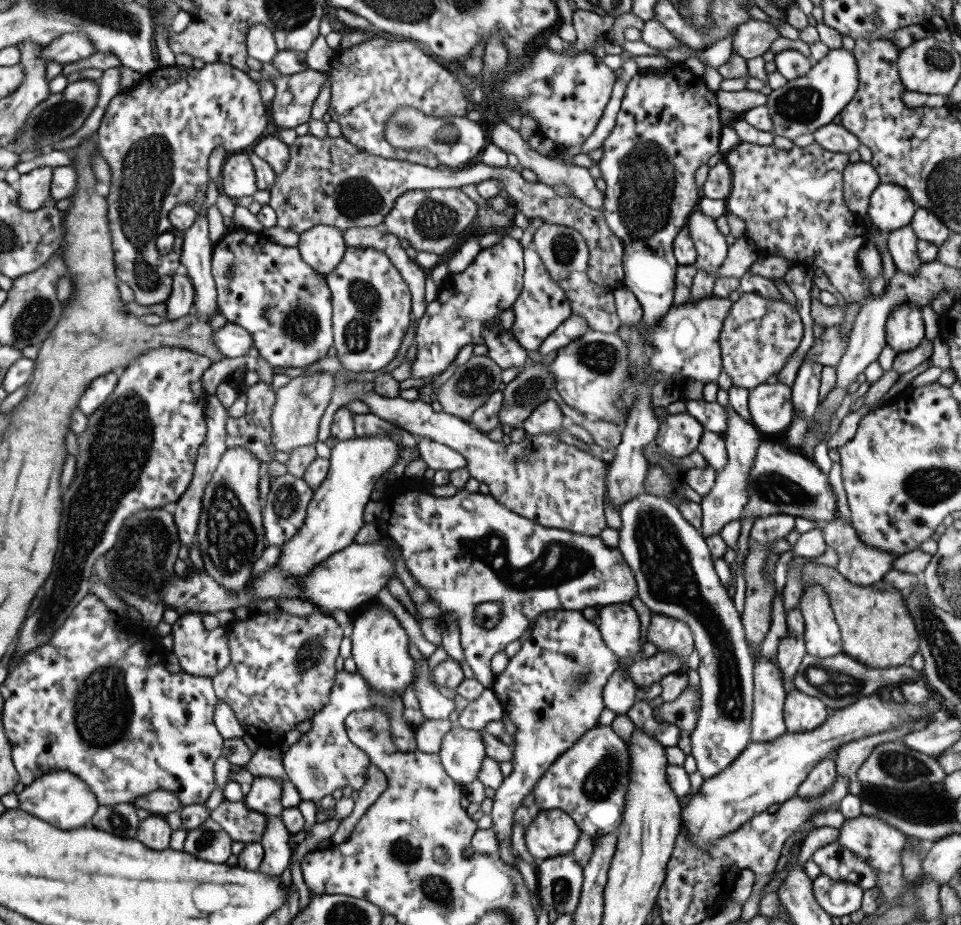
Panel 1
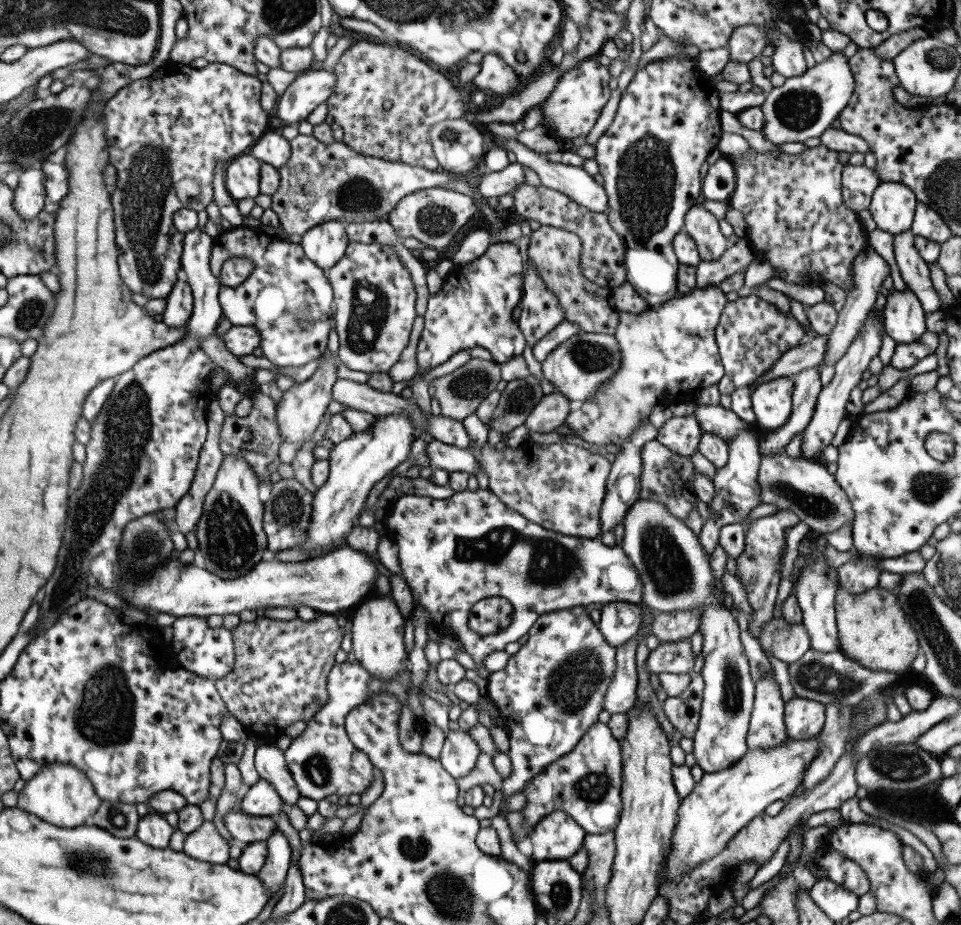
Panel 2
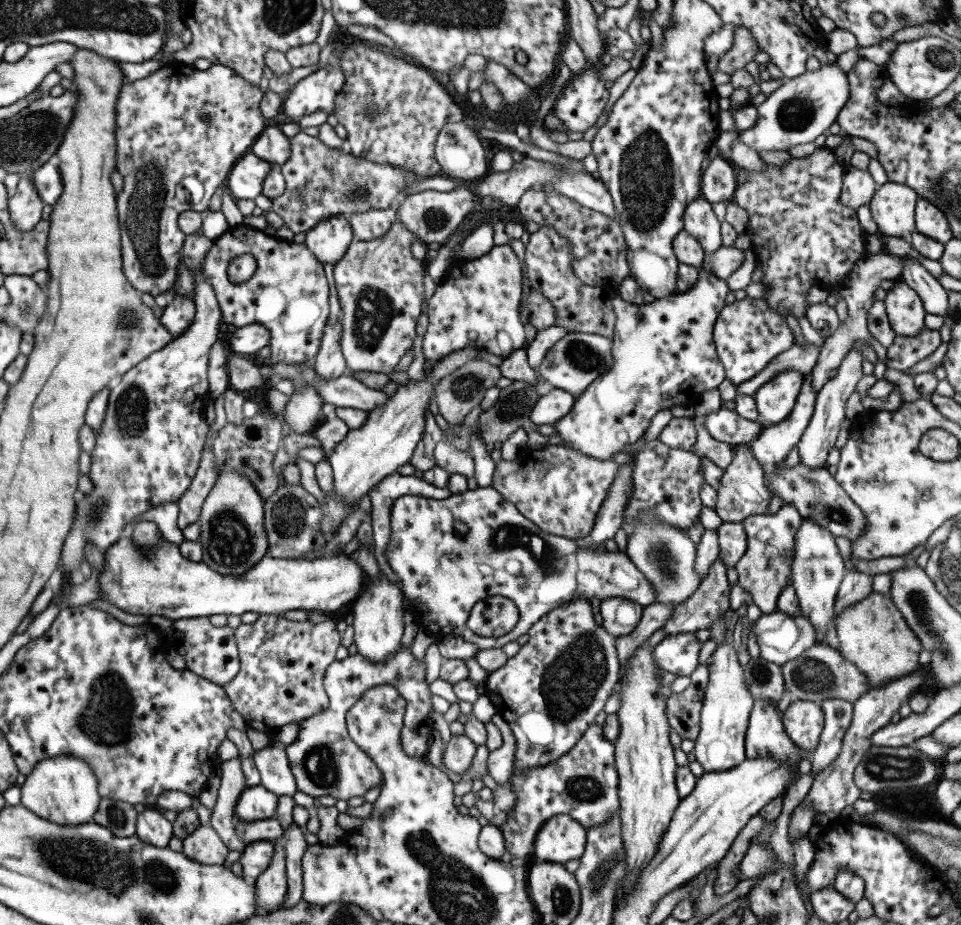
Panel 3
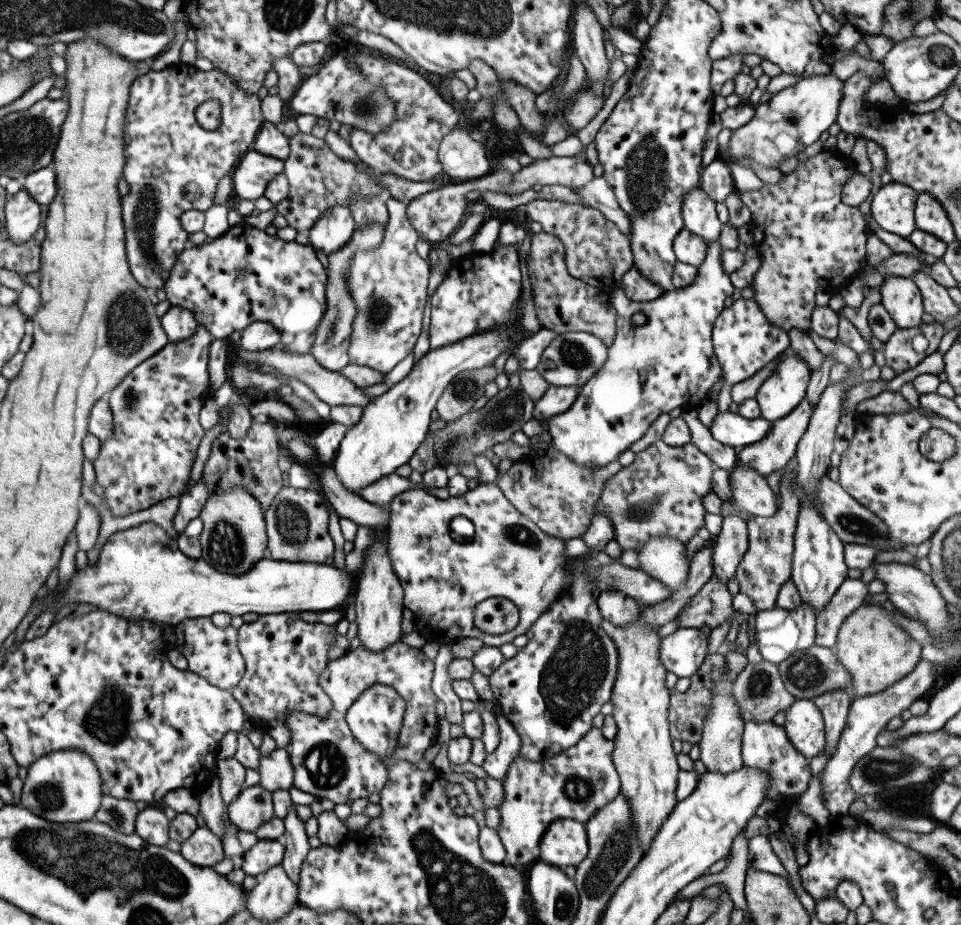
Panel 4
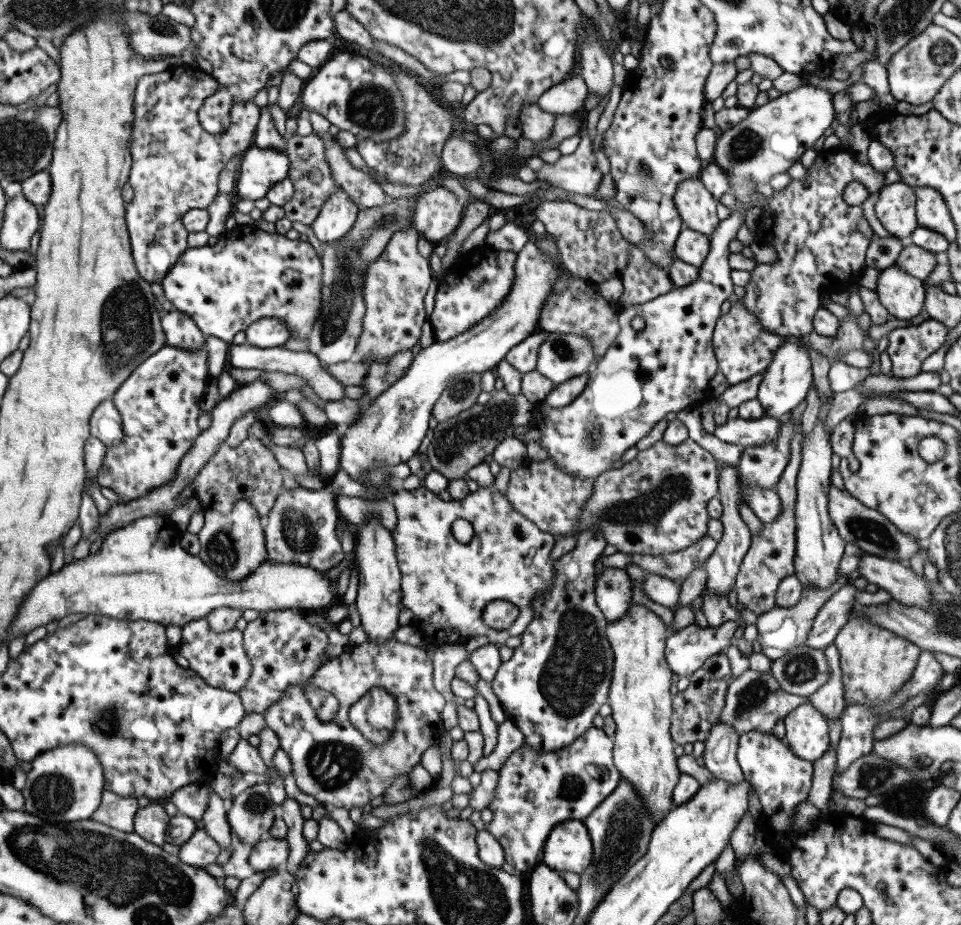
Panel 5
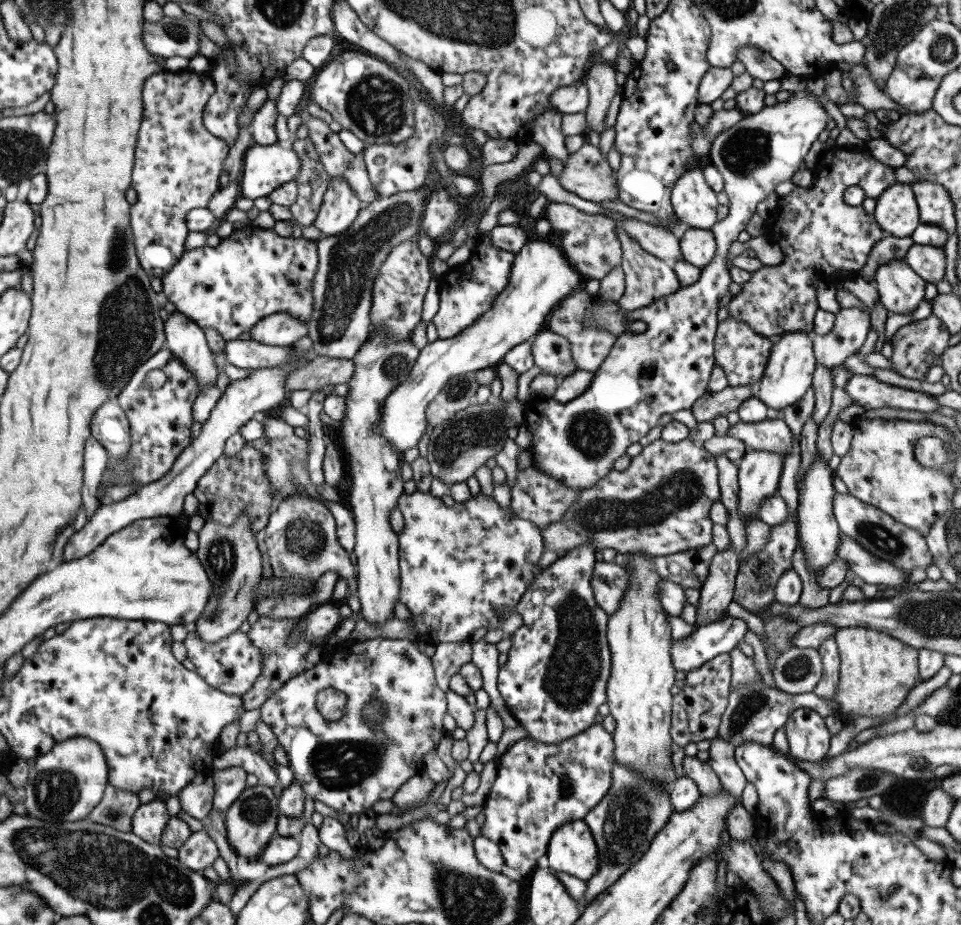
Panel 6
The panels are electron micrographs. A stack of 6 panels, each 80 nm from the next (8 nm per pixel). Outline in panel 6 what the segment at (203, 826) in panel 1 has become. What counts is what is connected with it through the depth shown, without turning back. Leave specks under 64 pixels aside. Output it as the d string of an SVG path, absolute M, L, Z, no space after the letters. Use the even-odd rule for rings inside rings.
M205 830L192 832L178 848L176 859L189 870L200 872L212 866L218 857L218 848Z

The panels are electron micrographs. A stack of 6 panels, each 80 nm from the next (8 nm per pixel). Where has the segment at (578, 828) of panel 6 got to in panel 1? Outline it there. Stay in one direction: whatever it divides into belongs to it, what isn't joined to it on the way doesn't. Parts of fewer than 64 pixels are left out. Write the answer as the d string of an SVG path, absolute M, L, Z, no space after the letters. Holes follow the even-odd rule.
M558 809L533 813L533 820L524 832L524 844L538 862L571 853L580 830L573 820Z

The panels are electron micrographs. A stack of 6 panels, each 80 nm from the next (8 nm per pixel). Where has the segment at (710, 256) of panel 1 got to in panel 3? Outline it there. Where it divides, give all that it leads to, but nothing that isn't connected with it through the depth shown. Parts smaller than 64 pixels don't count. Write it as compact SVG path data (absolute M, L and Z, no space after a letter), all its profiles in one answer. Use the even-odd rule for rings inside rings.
M700 195L689 202L683 214L683 231L699 242L704 255L713 254L721 248L720 223L711 210L709 202Z

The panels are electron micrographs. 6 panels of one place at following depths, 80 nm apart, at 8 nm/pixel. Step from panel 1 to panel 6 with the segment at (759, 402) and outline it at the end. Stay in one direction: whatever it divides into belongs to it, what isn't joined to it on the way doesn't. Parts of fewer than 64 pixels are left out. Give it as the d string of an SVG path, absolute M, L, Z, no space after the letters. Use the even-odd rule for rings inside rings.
M787 332L774 337L757 392L757 398L765 404L770 413L779 411L781 414L785 406L799 400L807 387L812 384L815 359L809 336L810 334L803 334L803 332Z

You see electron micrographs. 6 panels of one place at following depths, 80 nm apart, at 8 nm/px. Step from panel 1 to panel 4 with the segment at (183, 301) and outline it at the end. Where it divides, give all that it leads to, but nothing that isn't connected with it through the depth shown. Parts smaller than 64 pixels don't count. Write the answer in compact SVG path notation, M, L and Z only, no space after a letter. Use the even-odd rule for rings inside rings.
M170 305L165 313L159 317L160 326L165 332L168 342L181 342L195 334L197 322L193 313L180 306Z

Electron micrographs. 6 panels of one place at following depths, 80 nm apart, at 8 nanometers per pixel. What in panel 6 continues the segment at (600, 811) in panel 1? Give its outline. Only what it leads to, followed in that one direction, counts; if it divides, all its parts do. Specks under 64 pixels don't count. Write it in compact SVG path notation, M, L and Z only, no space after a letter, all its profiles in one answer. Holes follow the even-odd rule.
M591 723L587 730L559 744L547 745L525 737L515 744L501 747L496 777L482 806L485 822L480 826L479 835L497 845L505 866L517 870L522 876L530 874L537 868L537 858L546 854L547 843L554 829L582 820L601 801L611 784L610 772L615 763L613 748L612 734L605 732L601 723Z

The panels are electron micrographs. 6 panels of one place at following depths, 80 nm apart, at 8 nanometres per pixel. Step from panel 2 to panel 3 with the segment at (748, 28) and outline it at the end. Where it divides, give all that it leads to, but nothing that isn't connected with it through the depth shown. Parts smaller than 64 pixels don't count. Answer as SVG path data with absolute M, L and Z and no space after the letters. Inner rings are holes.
M739 26L733 31L733 36L731 48L717 59L716 72L733 74L733 72L743 69L743 66L752 60L753 55L759 51L751 33L746 28Z

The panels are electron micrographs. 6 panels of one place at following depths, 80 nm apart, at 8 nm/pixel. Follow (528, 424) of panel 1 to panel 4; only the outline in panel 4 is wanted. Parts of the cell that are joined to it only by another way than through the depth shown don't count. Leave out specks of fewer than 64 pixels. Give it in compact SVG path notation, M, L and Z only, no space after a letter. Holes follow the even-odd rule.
M548 385L543 396L534 401L531 412L533 418L545 421L554 414L565 412L573 404L578 391L579 388L575 385L562 387Z

